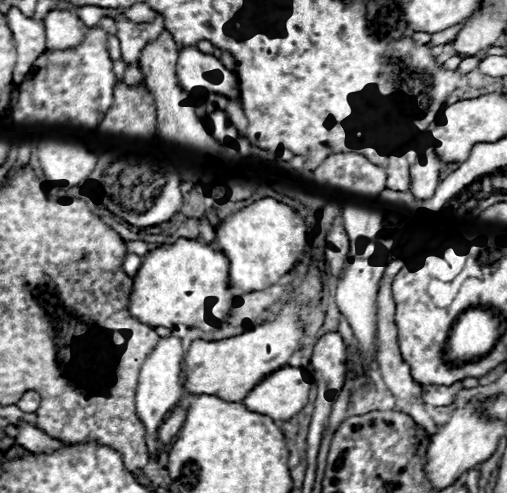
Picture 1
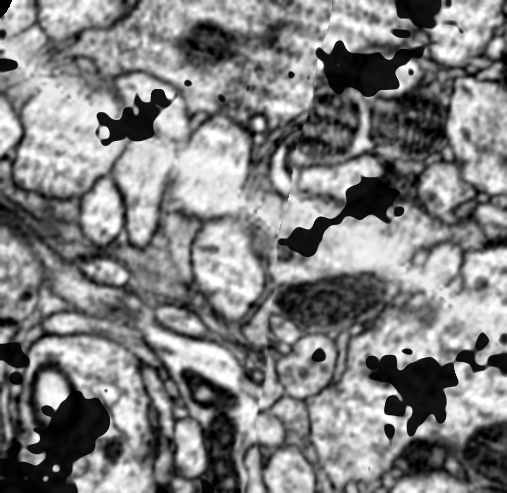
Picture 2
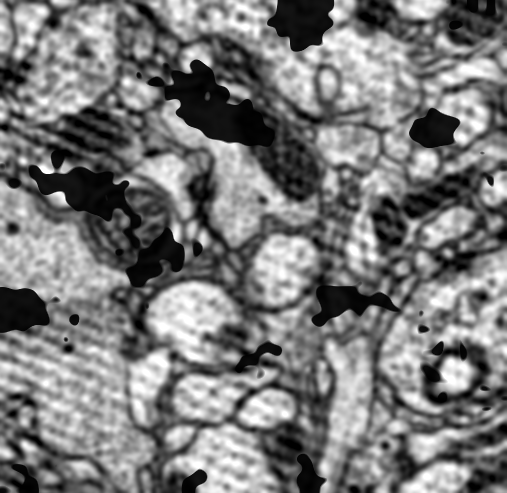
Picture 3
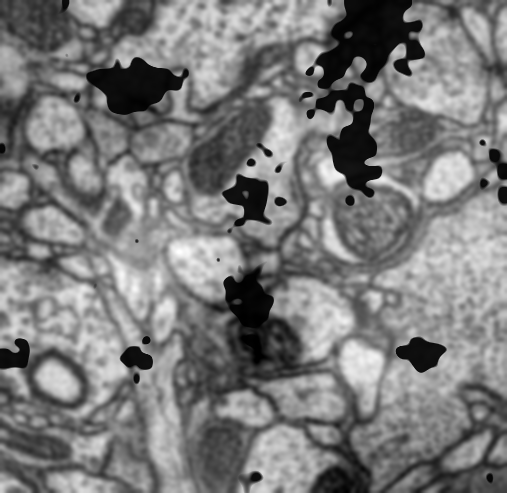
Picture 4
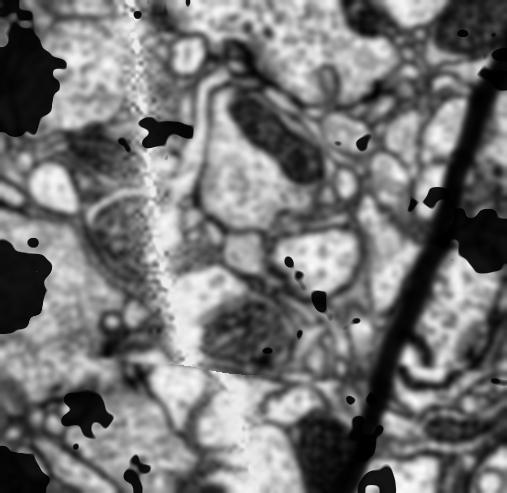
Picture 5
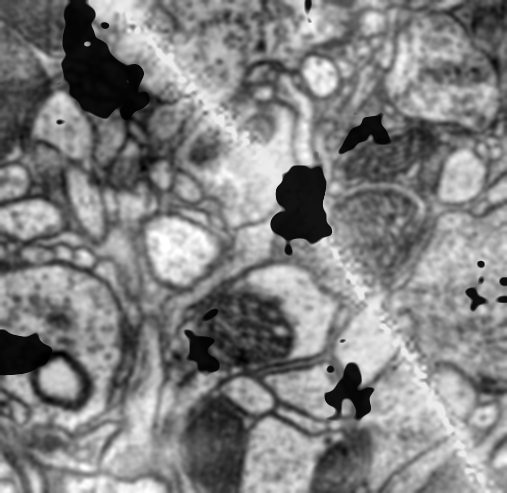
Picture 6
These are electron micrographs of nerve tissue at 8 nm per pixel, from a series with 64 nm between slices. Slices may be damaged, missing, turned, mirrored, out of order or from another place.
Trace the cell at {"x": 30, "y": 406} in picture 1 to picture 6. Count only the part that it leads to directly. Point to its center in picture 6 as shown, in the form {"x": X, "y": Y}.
{"x": 483, "y": 417}

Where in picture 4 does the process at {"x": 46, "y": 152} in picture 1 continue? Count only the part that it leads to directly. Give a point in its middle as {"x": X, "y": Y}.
{"x": 449, "y": 173}

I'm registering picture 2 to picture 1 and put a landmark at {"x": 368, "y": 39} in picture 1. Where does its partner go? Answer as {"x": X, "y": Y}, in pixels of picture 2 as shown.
{"x": 416, "y": 444}

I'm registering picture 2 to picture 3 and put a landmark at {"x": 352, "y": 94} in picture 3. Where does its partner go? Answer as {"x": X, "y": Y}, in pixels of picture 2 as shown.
{"x": 355, "y": 391}

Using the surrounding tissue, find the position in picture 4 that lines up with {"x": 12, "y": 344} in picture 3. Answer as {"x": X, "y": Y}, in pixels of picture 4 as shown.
{"x": 494, "y": 344}

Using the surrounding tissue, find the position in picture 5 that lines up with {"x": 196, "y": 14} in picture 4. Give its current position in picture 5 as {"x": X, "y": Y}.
{"x": 306, "y": 6}

